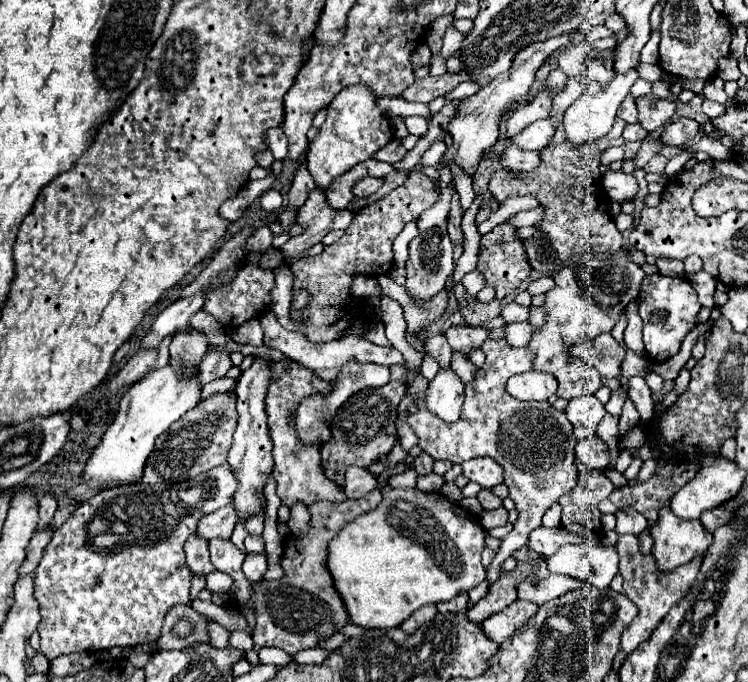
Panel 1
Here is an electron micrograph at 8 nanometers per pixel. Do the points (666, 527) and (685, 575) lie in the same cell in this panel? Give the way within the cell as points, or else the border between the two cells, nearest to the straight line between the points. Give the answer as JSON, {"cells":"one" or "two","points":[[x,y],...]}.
{"cells":"two","points":[[651,553],[654,555],[656,568],[660,572],[665,573],[673,572],[676,568],[688,564],[692,560],[702,559]]}

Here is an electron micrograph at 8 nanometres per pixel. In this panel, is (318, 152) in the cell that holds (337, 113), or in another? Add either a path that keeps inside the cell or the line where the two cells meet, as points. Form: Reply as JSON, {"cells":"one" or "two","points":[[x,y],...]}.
{"cells":"one","points":[[329,125]]}

